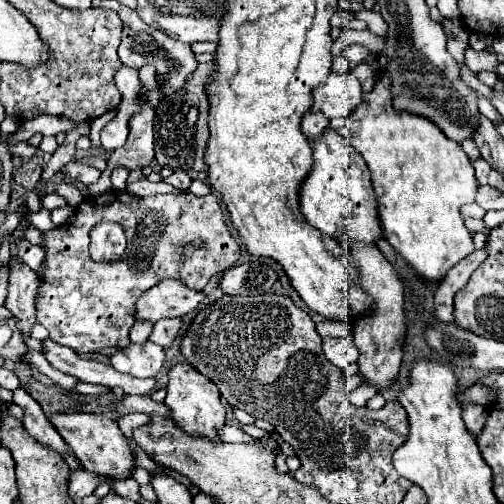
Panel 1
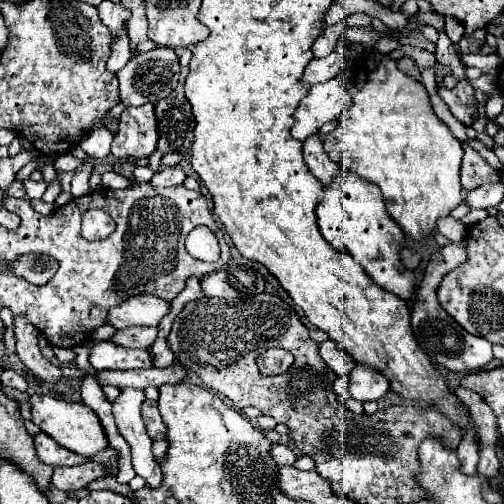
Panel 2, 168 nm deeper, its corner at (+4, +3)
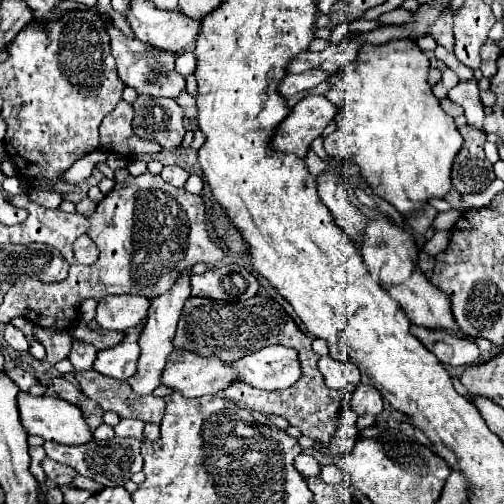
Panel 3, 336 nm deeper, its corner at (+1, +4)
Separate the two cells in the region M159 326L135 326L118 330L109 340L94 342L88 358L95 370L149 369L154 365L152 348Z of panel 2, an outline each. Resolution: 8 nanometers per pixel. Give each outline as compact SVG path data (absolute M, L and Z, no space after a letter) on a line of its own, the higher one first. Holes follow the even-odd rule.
M135 326L118 330L110 339L127 348L151 349L158 334L159 326Z
M111 339L94 342L88 358L95 370L149 369L154 365L150 349L135 349L115 344Z

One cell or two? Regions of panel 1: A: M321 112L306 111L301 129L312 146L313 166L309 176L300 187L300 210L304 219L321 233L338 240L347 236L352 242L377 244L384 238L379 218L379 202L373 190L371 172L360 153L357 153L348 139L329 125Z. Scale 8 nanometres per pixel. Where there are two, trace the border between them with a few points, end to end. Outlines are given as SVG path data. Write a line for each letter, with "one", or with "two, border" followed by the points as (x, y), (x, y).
A: two, border (330, 126), (320, 135), (312, 145)

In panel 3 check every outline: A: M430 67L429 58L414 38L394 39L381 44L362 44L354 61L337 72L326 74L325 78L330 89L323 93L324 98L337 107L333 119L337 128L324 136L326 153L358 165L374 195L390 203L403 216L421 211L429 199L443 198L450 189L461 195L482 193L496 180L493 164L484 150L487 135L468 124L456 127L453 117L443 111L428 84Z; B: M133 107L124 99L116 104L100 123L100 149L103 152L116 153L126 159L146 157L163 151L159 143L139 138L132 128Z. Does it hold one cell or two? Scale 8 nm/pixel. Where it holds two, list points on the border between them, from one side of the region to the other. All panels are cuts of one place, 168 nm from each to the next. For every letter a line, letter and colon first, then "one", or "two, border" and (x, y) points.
A: two, border (458, 128), (457, 130), (462, 137), (462, 143), (451, 163), (450, 179), (453, 188)
B: one

